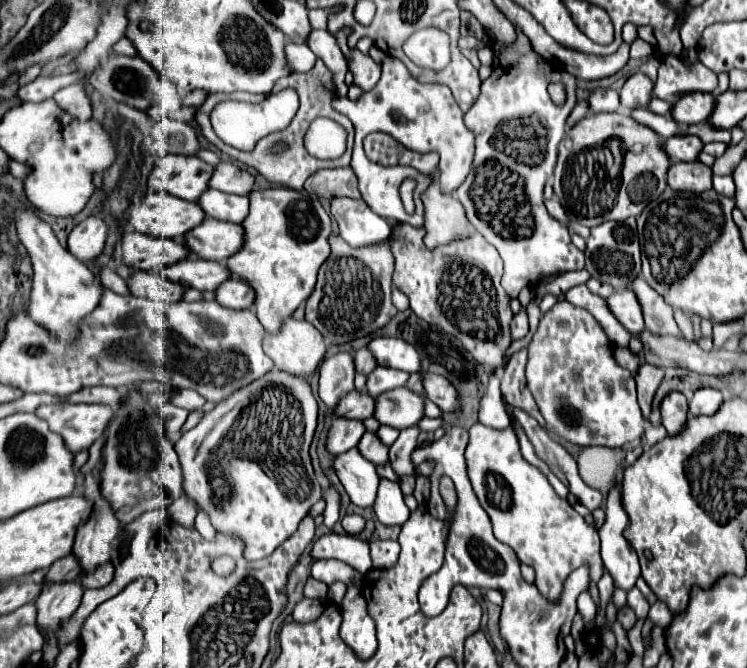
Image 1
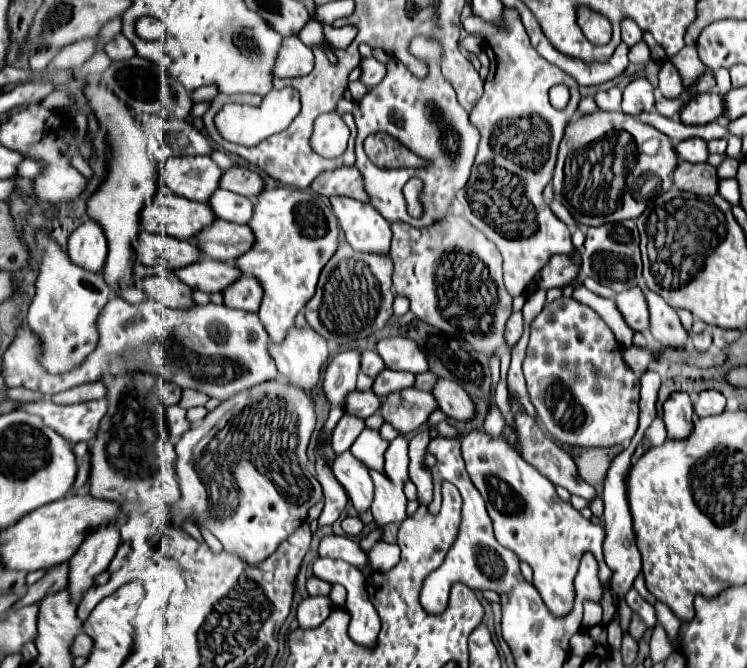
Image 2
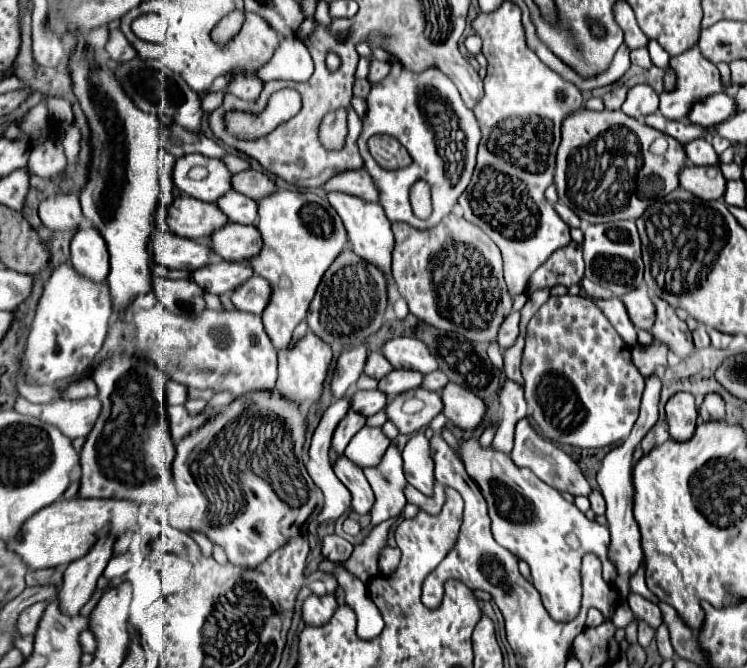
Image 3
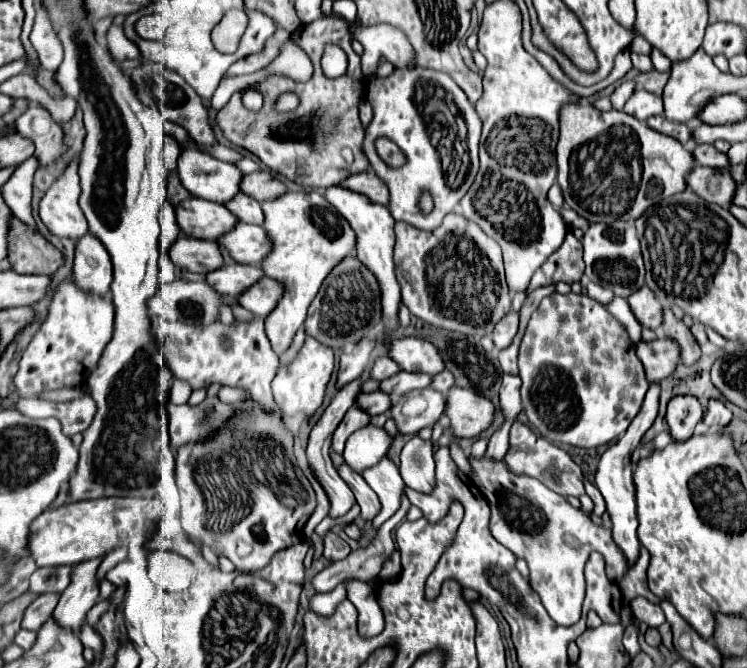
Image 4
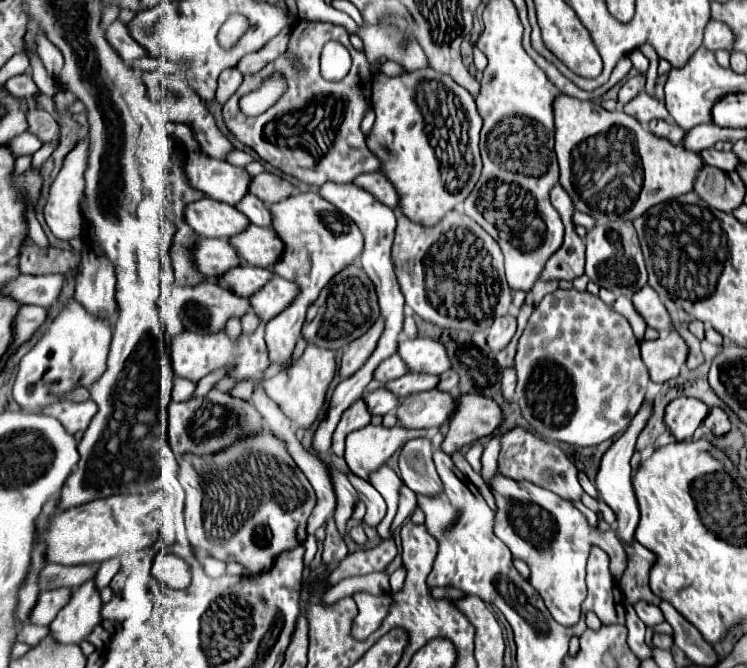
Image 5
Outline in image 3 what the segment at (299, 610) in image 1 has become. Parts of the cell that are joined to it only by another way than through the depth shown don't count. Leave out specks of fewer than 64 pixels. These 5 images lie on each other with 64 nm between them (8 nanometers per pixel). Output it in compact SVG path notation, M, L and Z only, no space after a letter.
M308 596L302 604L302 620L306 626L322 626L336 610L336 598L328 596Z

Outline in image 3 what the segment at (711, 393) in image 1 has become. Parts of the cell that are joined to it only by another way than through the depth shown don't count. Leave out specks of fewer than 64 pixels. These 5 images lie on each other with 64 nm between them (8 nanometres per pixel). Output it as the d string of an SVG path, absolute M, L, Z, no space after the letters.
M706 394L704 402L698 406L698 416L700 420L722 420L726 414L724 400L718 394Z

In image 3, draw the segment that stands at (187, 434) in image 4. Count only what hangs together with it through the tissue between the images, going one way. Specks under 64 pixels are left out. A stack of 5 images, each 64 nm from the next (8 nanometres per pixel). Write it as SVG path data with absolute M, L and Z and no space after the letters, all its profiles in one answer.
M168 406L168 424L170 424L170 434L172 434L174 444L180 442L186 434L196 430L198 426L202 426L204 422L208 422L212 414L214 414L214 410L206 408L204 414L190 416L184 406Z

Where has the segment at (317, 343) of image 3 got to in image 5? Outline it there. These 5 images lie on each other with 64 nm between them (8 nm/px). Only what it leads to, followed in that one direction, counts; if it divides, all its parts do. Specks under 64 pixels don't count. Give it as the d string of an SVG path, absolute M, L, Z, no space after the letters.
M308 344L304 354L294 362L294 366L278 372L276 376L272 376L264 382L266 394L270 394L270 398L276 400L276 404L282 408L282 412L288 418L292 418L300 428L308 428L318 418L318 412L324 404L328 384L334 378L334 370L336 370L334 352L318 348L316 344Z

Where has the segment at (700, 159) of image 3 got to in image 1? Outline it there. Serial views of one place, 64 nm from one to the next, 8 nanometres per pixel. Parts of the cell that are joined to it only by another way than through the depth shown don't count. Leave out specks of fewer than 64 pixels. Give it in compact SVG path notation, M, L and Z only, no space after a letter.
M678 134L662 140L662 150L666 150L666 156L676 162L692 162L696 160L698 152L702 150L702 142L698 136L692 134Z

